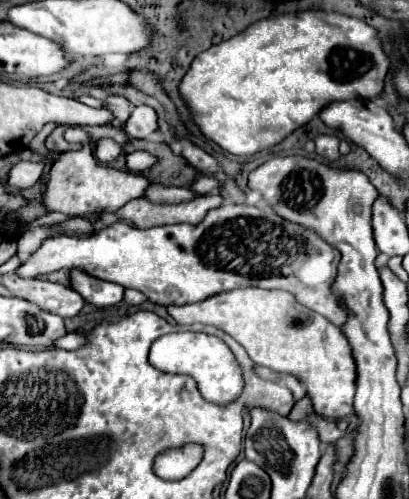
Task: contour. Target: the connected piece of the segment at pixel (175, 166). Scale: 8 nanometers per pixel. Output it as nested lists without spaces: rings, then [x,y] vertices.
[[[84,127],[86,133],[90,133],[92,139],[100,139],[100,137],[112,137],[123,147],[123,153],[120,157],[106,165],[120,170],[126,170],[126,155],[134,153],[134,151],[148,151],[154,157],[158,157],[158,163],[152,165],[144,175],[152,181],[152,183],[160,183],[166,187],[172,185],[190,185],[194,181],[196,171],[182,159],[176,157],[172,153],[172,149],[164,143],[156,143],[156,141],[144,141],[144,139],[128,139],[128,135],[116,127]]]

